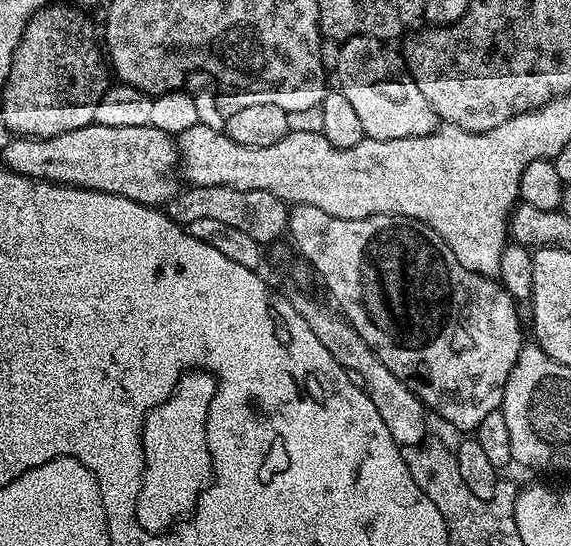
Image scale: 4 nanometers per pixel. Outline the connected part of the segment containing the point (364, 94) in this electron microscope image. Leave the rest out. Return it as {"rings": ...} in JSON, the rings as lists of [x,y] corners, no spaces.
{"rings":[[[357,35],[345,40],[338,49],[337,86],[348,97],[367,139],[424,137],[440,126],[438,114],[412,81],[406,60],[389,42]]]}

